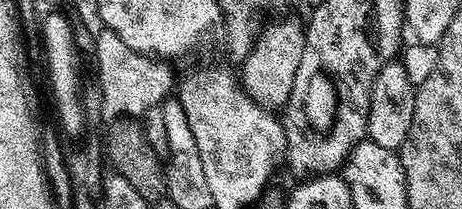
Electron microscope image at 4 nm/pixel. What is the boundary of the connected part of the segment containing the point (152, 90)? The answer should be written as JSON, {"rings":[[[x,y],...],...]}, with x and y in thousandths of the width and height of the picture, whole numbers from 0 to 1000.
{"rings":[[[225,134],[203,182],[208,215],[208,368],[216,383],[212,459],[223,555],[234,569],[281,560],[310,565],[314,541],[340,517],[374,440],[377,368],[353,297],[290,244],[247,167],[247,148]]]}

